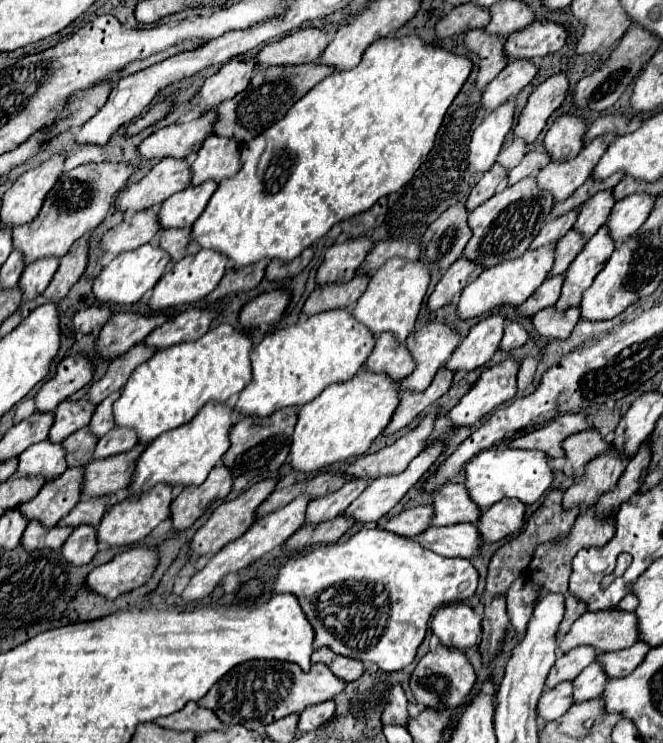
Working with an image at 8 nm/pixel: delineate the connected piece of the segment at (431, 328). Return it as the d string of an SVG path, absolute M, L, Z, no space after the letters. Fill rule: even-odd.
M429 322L411 332L407 338L407 348L413 358L417 358L417 370L401 382L401 392L429 388L435 372L449 360L459 342L459 330L443 322Z

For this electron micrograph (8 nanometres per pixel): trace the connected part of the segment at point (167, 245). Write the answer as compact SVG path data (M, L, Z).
M165 228L161 230L161 248L171 254L171 262L181 260L187 254L191 242L191 228Z

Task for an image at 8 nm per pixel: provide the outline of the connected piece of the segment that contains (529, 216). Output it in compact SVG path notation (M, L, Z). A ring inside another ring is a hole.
M527 176L517 184L503 188L479 208L469 212L469 226L473 230L473 238L469 240L463 258L469 258L485 268L497 266L509 258L517 258L517 254L523 254L533 238L539 234L551 208L553 194L549 194L547 190L543 192L543 188L537 186L535 176Z

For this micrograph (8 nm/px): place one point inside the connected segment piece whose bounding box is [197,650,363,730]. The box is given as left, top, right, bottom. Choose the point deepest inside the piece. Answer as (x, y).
(256, 693)

